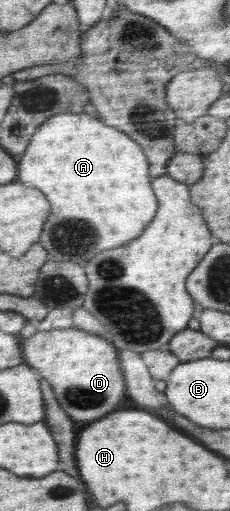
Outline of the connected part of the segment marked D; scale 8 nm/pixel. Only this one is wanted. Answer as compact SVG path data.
M73 326L51 332L37 331L31 338L21 340L21 352L24 362L35 369L38 376L49 381L59 406L63 408L63 412L67 412L67 416L71 416L71 420L81 420L81 422L99 420L109 412L113 412L121 400L128 398L118 350L109 341L109 337L94 335Z

